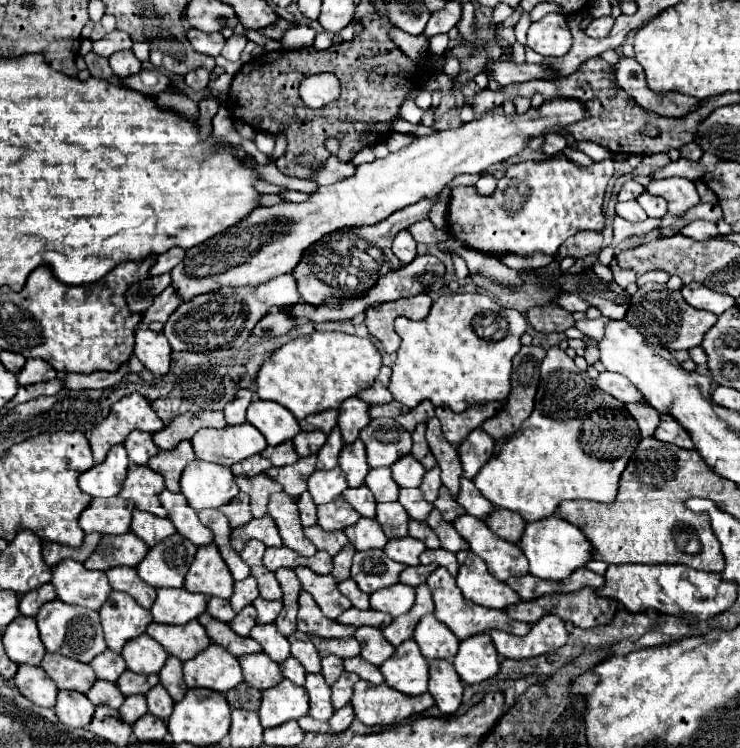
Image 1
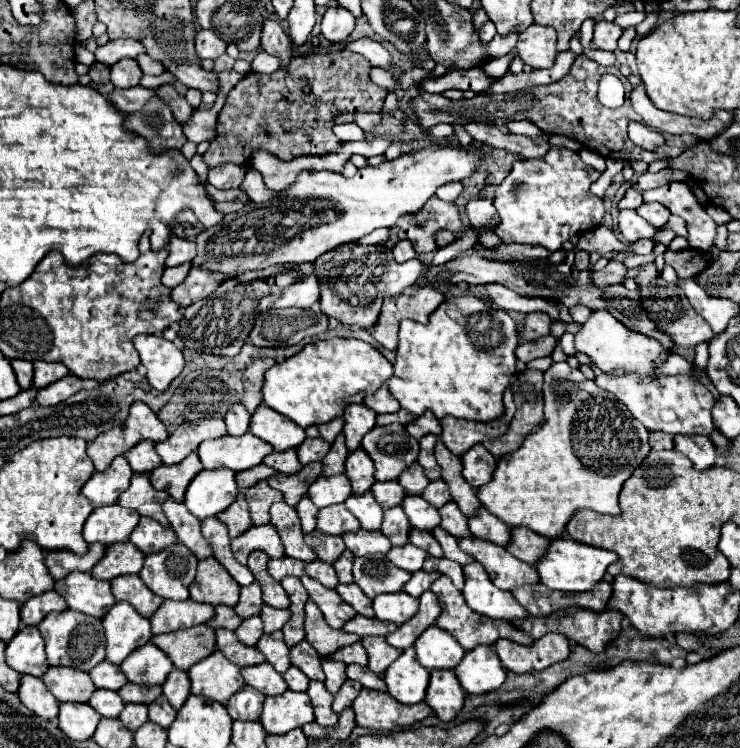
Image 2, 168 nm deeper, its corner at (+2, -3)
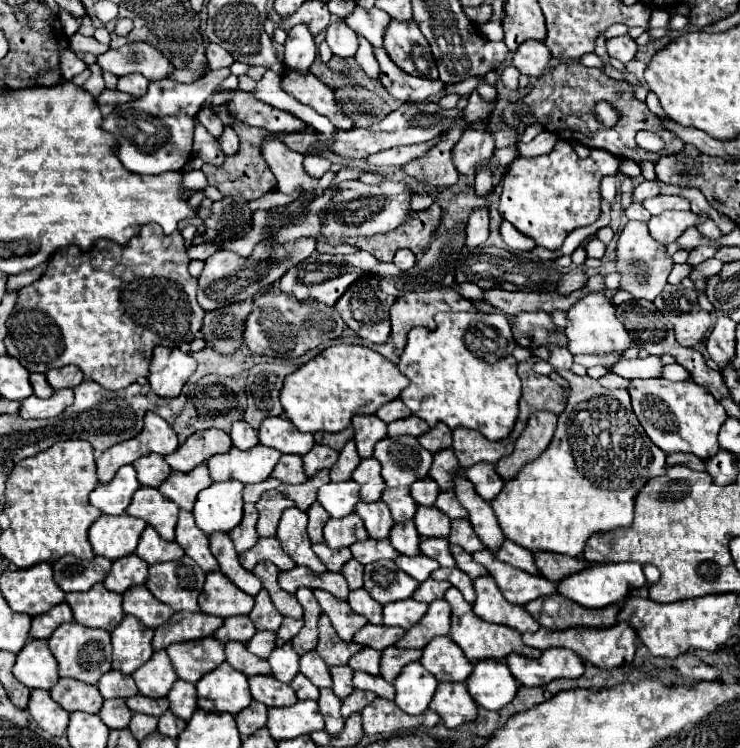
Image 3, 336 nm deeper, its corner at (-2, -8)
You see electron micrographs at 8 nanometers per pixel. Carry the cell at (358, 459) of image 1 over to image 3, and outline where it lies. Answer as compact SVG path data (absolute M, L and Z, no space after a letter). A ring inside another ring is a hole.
M373 457L363 459L361 465L353 471L353 481L361 485L361 501L373 503L381 499L381 491L385 489L385 481L381 477L381 463Z

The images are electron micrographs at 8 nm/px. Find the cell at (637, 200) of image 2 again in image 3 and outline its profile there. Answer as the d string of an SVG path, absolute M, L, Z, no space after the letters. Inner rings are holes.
M633 201L633 203L625 209L625 215L627 215L627 219L637 219L637 221L649 221L649 219L651 219L649 211L647 211L641 203L637 203L637 201Z

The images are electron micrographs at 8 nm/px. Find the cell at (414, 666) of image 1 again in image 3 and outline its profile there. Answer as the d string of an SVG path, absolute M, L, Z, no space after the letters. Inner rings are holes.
M415 661L405 665L405 669L399 673L393 685L397 689L395 697L397 707L409 715L421 715L429 707L429 701L433 699L437 679L427 669L423 669L419 661Z

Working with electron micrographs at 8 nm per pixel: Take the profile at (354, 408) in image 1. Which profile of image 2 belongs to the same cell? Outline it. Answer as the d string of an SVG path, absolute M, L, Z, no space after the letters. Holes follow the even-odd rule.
M349 404L345 408L345 428L343 428L343 434L345 434L345 442L347 442L347 448L353 452L361 446L361 440L363 436L375 428L375 416L377 412L373 412L371 408L367 408L365 404Z

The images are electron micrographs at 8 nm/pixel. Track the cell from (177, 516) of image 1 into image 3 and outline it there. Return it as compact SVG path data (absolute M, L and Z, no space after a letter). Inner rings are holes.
M179 511L179 519L177 519L177 527L175 527L175 541L183 547L185 555L189 555L193 561L199 563L199 567L209 573L209 571L217 571L217 559L213 557L211 549L209 549L209 541L207 535L195 525L195 519L189 511Z

